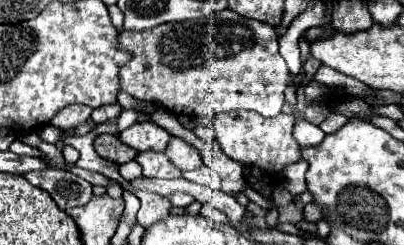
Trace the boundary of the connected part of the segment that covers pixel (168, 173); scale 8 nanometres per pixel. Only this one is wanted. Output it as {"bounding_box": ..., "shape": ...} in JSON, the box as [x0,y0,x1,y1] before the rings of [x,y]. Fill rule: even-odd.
{"bounding_box":[135,151,181,179],"shape":[[[155,151],[139,153],[135,157],[135,161],[143,167],[145,177],[159,177],[159,179],[177,179],[177,177],[181,177],[179,167],[175,167],[167,159],[165,153],[155,153]]]}

